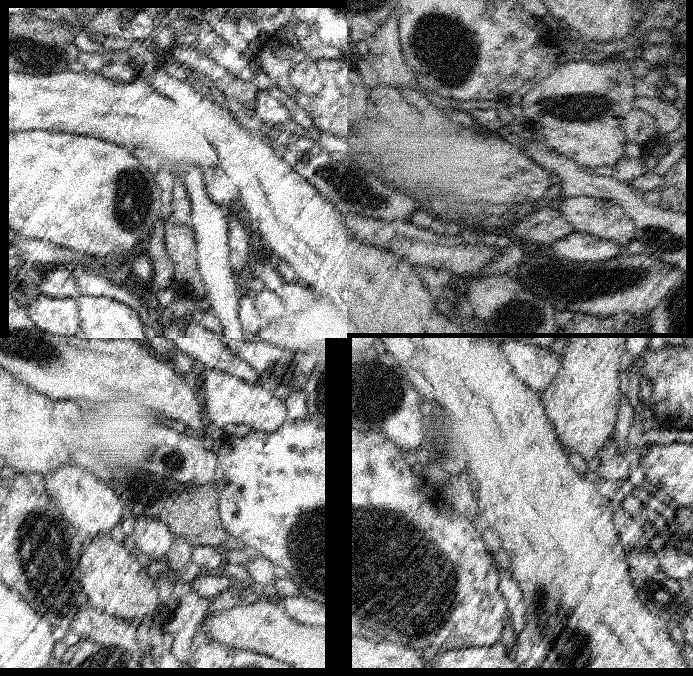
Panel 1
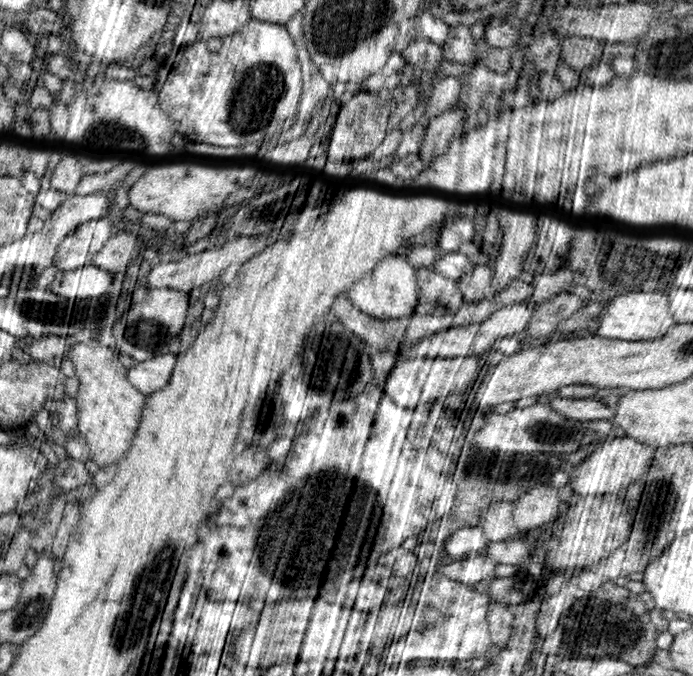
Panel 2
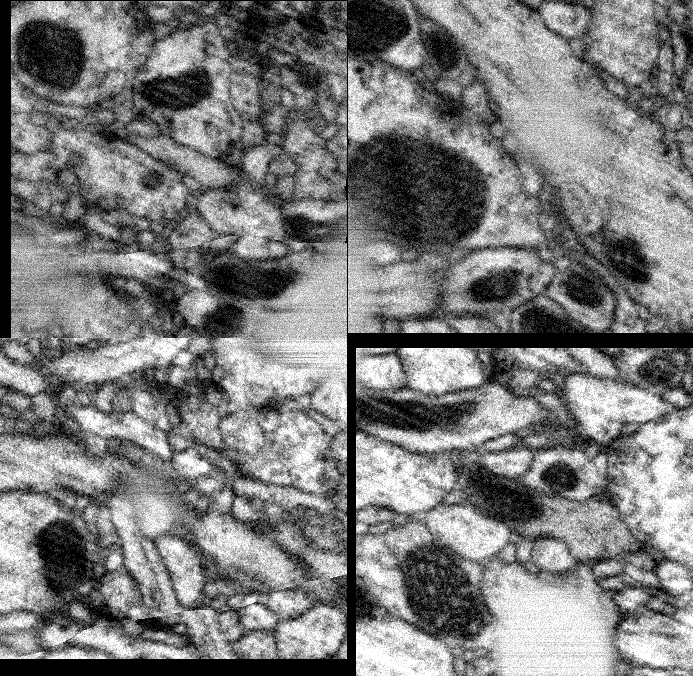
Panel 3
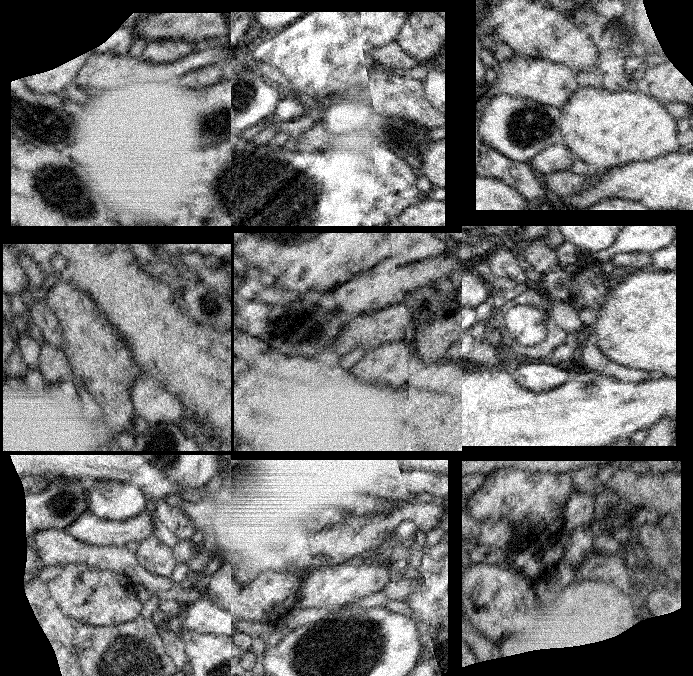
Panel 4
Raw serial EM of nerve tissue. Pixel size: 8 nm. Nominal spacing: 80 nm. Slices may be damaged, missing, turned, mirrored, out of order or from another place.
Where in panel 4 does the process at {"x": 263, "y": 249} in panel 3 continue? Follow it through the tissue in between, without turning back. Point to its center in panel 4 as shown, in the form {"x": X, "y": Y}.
{"x": 116, "y": 500}

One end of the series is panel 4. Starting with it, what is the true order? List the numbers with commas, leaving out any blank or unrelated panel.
4, 2, 1, 3

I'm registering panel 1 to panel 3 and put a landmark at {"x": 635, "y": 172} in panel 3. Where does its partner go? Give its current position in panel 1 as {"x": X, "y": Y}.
{"x": 574, "y": 540}

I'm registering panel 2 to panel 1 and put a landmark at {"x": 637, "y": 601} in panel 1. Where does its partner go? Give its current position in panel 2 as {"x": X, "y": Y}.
{"x": 39, "y": 630}

